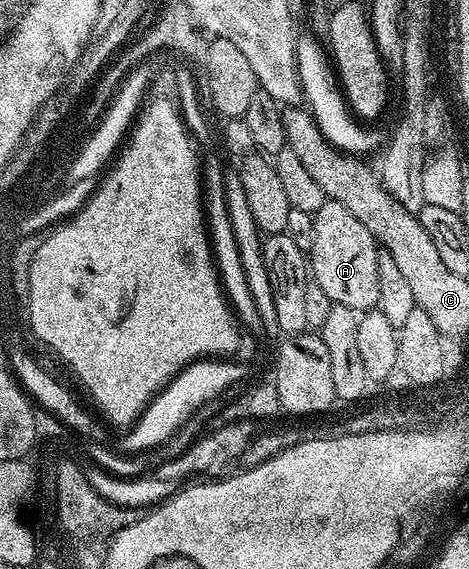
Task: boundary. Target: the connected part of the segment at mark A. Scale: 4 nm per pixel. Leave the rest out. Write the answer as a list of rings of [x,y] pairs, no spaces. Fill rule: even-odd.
[[[325,199],[324,204],[313,215],[314,230],[312,231],[312,245],[307,250],[308,266],[311,279],[320,287],[322,294],[330,298],[333,304],[341,304],[358,314],[375,309],[380,303],[378,294],[378,245],[376,239],[342,206],[342,202]]]

